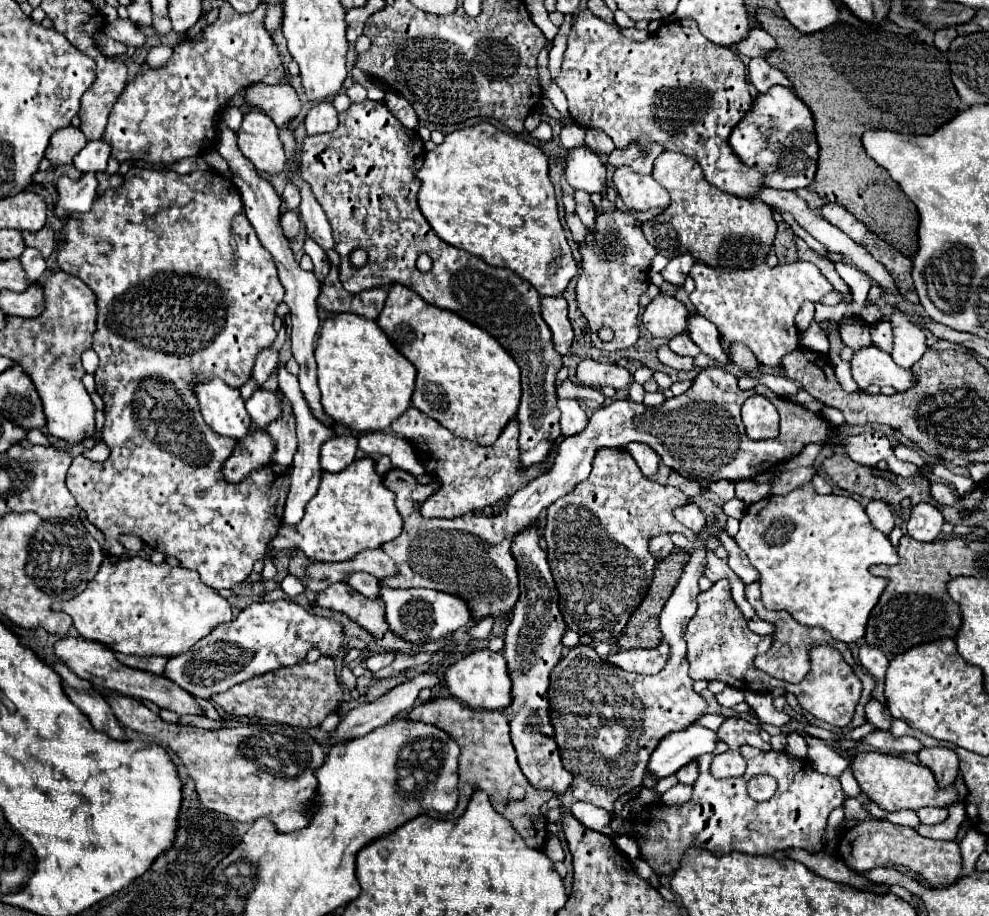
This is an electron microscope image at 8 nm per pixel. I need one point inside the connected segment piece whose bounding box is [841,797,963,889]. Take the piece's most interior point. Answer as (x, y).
(871, 842)

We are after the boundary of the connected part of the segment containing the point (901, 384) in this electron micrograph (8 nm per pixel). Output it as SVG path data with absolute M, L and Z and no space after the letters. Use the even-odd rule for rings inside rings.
M861 347L855 351L851 359L851 375L855 383L865 389L869 385L891 385L897 391L907 391L911 383L915 383L915 377L911 371L899 367L889 353L881 351L879 347Z

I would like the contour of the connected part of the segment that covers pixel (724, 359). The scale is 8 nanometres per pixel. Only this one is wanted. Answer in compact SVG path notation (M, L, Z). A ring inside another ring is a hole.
M695 313L687 317L687 333L705 355L713 357L721 365L729 363L729 357L723 353L717 327L711 321L707 321L703 315Z

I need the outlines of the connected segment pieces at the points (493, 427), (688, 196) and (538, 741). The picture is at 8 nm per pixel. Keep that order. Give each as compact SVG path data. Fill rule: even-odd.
M399 283L391 287L377 323L395 349L417 369L413 405L447 427L455 437L479 445L495 443L507 421L517 415L521 399L515 359L483 329L451 311L431 307L415 291Z
M663 151L663 155L655 159L653 177L671 195L671 205L659 213L659 217L641 225L657 253L667 259L673 259L679 253L691 253L697 261L721 269L747 269L767 259L777 233L771 207L719 191L705 179L699 163L683 153Z
M535 525L519 533L513 543L513 555L519 561L519 589L521 597L511 613L507 631L505 631L505 649L503 657L507 659L507 669L511 677L511 705L509 711L513 719L509 721L511 741L517 751L517 759L523 775L533 787L551 787L561 795L573 781L573 775L563 767L559 747L555 741L555 729L551 723L549 709L549 681L551 671L557 667L563 655L563 635L565 621L559 611L559 593L549 571L547 555L537 543Z

